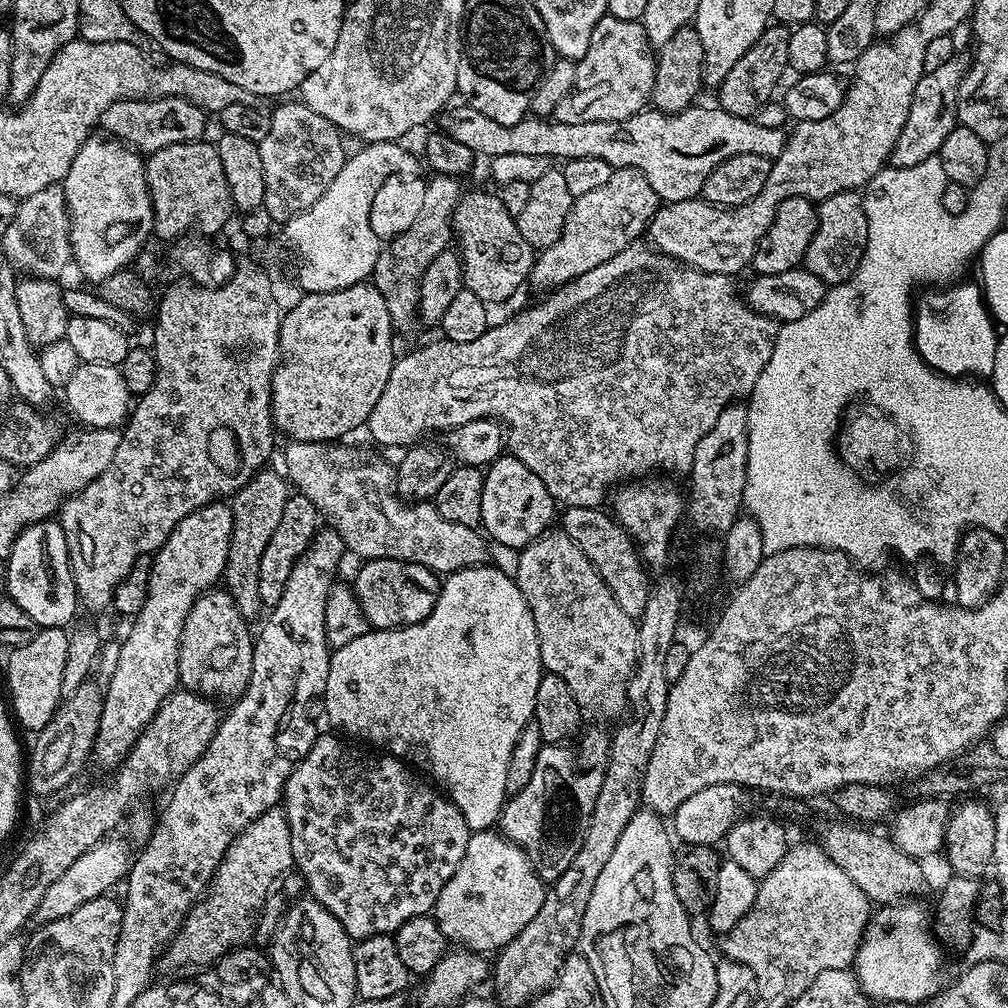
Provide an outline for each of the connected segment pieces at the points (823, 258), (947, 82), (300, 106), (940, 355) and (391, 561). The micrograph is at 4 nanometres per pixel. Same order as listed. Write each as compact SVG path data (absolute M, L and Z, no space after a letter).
M859 191L830 194L830 198L819 201L818 230L810 238L810 246L804 255L803 267L819 278L825 286L841 284L850 279L858 270L866 250L866 210L864 197Z
M963 54L952 56L950 62L938 66L938 70L925 72L918 86L914 86L910 114L906 118L906 126L902 126L902 134L898 134L898 142L892 151L891 167L918 166L918 162L926 162L926 158L939 153L942 142L946 142L950 130L958 127L958 90L962 86L962 78L968 73L969 63L969 57L966 58Z
M288 102L277 103L280 105L271 109L270 134L260 143L262 171L266 177L263 208L274 222L283 222L302 214L302 210L310 210L326 194L326 186L338 178L338 170L342 170L346 159L345 137L330 118L314 114L303 102L284 103Z
M953 274L930 286L910 292L910 329L916 358L940 373L943 380L962 382L965 378L988 378L994 370L998 328L982 295L981 285L964 284Z
M394 558L365 560L359 566L361 568L356 572L354 591L362 614L373 629L404 628L407 624L417 624L434 610L442 580L426 566Z

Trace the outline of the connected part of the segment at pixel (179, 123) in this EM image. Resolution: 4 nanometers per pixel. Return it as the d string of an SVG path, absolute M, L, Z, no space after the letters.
M158 98L157 100L123 100L114 102L110 110L106 110L100 116L99 127L111 139L119 140L122 144L127 144L144 154L151 154L162 150L166 146L175 144L188 144L191 140L201 139L205 134L204 127L208 124L209 117L194 102L186 102L186 98Z

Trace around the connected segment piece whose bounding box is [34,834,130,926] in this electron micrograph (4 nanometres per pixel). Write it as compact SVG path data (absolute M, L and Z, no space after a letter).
M112 834L98 841L89 852L82 854L82 858L78 858L78 862L74 862L74 866L70 866L70 870L66 870L66 874L62 874L62 878L55 879L50 890L42 894L42 902L36 907L34 920L37 925L43 926L57 916L78 910L82 902L90 902L94 898L111 893L111 888L127 877L130 867L129 841L119 840L118 837L119 835Z

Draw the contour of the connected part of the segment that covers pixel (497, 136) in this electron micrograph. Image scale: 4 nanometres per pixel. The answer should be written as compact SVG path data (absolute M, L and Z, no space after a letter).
M461 106L449 107L439 117L439 131L445 132L457 142L470 146L473 154L480 152L485 158L502 154L538 154L547 156L549 161L563 162L574 158L602 158L602 162L610 162L613 170L617 168L636 168L646 174L646 182L654 186L658 198L664 204L673 204L683 200L695 200L703 193L706 178L710 178L710 170L718 166L726 158L734 154L762 154L774 158L782 154L786 132L784 128L758 126L754 118L735 116L725 108L700 108L693 106L681 112L667 113L645 110L618 122L558 122L555 118L525 118L522 122L514 122L514 126L502 126L502 122L494 122L494 118L486 118L486 114L478 114L478 110Z

